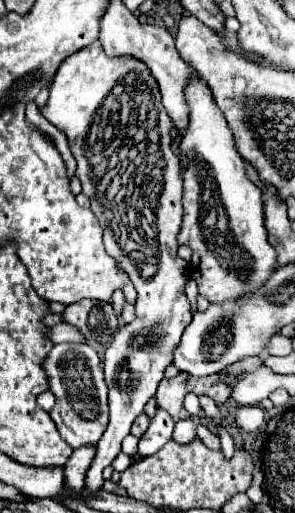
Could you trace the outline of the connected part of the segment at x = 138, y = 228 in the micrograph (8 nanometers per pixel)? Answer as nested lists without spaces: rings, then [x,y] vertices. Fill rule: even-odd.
[[[100,40],[86,46],[78,54],[72,54],[58,68],[46,104],[40,108],[40,114],[54,124],[68,142],[80,140],[80,154],[76,158],[78,170],[76,176],[82,182],[82,194],[90,198],[90,208],[96,214],[100,226],[104,228],[104,246],[106,252],[116,258],[124,272],[130,276],[138,296],[136,296],[136,318],[120,328],[114,336],[114,342],[104,354],[106,366],[106,384],[110,388],[110,424],[104,436],[98,442],[96,456],[86,472],[84,490],[90,496],[96,496],[102,490],[104,478],[102,470],[114,462],[120,454],[122,440],[130,434],[130,426],[136,416],[142,414],[146,402],[156,394],[160,380],[164,378],[166,366],[172,364],[174,346],[178,346],[184,328],[192,320],[190,302],[184,294],[188,280],[188,264],[178,258],[178,232],[182,226],[182,170],[176,154],[170,148],[170,128],[172,122],[160,104],[158,84],[154,82],[150,70],[134,58],[110,58],[104,54]],[[140,350],[150,350],[152,358],[138,358]]]

